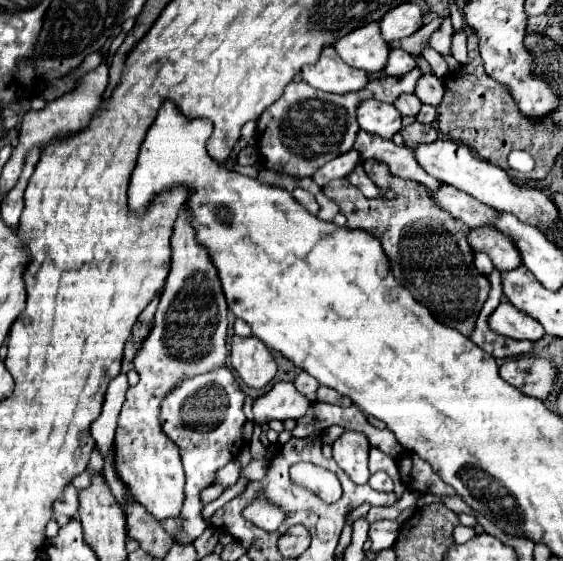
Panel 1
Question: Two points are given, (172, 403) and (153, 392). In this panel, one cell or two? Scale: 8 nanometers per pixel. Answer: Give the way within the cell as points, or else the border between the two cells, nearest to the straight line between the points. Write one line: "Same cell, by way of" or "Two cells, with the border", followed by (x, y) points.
Two cells, with the border (175, 443), (165, 436), (163, 429), (160, 429), (160, 403), (168, 394), (168, 391), (171, 391), (172, 387), (175, 387), (181, 380), (199, 374)

